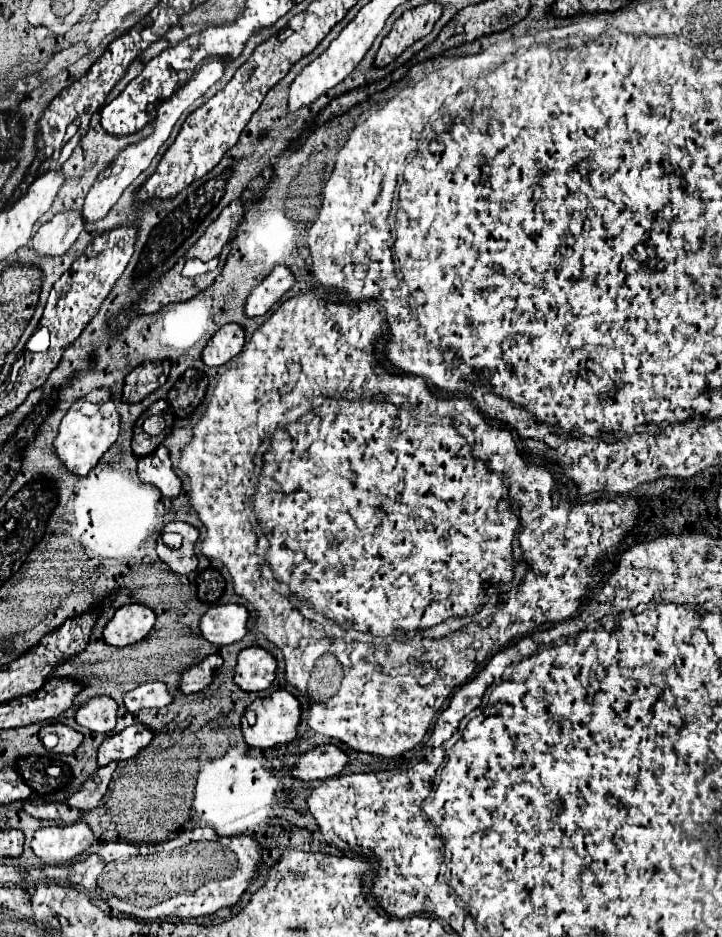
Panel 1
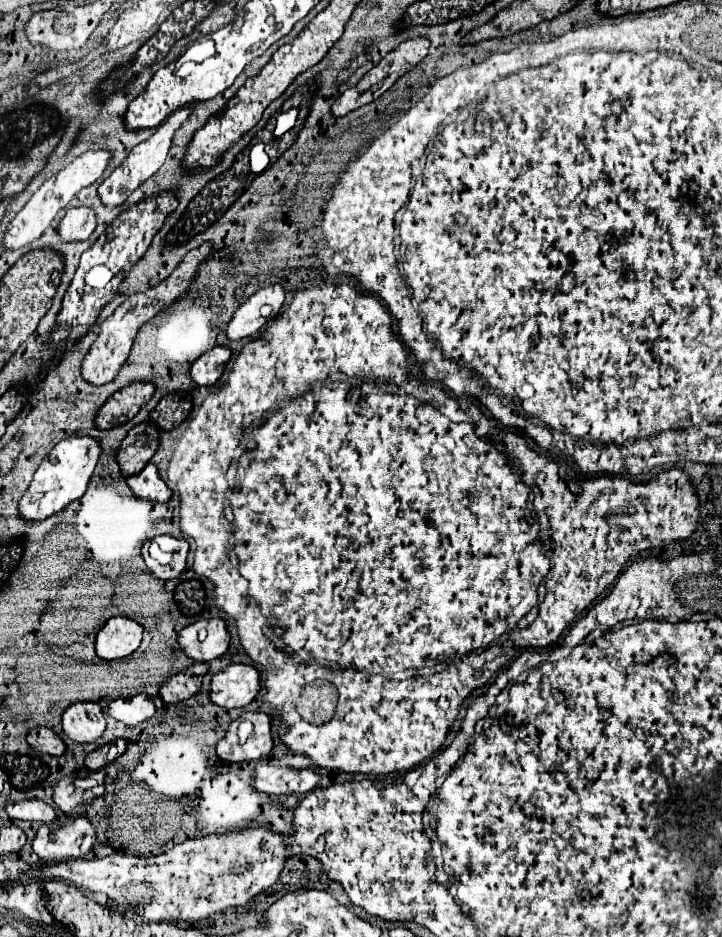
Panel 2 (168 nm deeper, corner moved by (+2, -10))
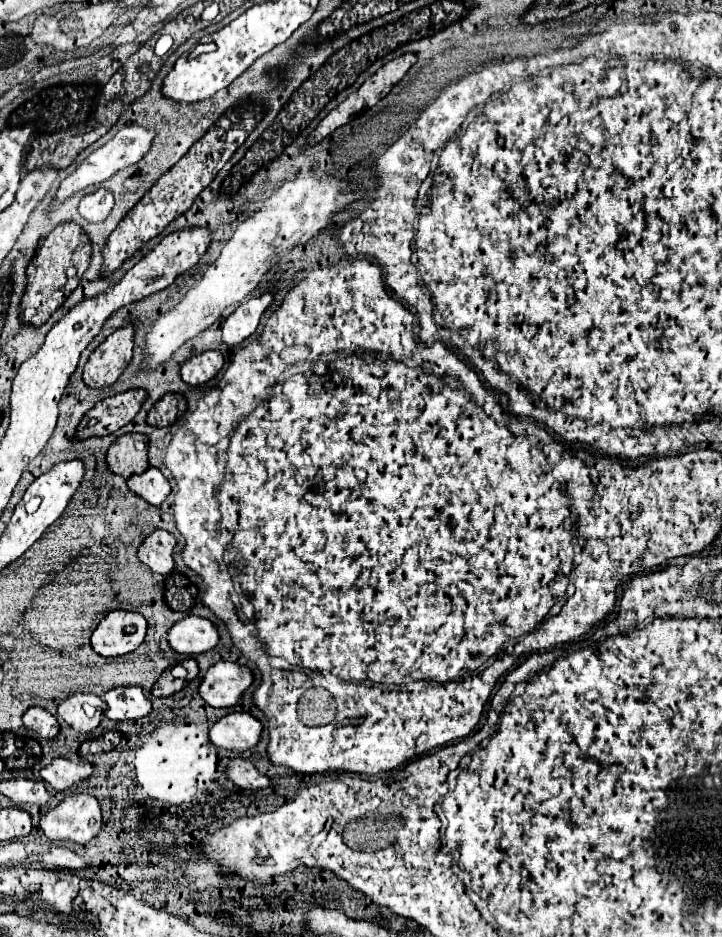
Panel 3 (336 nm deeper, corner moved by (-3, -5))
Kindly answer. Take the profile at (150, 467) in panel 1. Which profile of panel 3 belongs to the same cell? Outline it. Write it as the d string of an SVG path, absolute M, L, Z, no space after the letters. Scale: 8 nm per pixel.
M148 467L144 473L132 475L128 479L128 487L152 505L160 505L170 495L170 483L156 467Z

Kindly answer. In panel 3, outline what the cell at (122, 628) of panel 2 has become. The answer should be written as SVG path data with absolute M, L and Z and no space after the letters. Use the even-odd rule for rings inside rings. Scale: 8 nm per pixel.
M110 611L102 621L100 625L96 627L96 631L92 633L92 649L102 655L102 657L120 657L120 655L126 655L134 649L140 647L140 643L144 641L144 635L146 635L146 619L140 615L140 613L134 613L134 611ZM126 627L136 627L134 633L124 633Z

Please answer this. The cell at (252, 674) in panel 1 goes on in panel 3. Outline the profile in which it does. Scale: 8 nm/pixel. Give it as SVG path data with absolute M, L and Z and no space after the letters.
M218 661L212 665L202 683L200 695L212 707L234 707L240 703L244 691L254 683L254 675L246 665L232 661Z

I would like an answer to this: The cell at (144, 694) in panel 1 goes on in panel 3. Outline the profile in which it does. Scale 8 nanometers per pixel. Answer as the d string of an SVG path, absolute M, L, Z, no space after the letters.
M114 687L104 693L104 701L108 705L104 715L112 721L140 719L152 709L152 703L144 695L142 687Z

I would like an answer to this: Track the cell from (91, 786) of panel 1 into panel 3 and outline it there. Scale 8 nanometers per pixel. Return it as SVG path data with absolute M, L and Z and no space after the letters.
M56 759L48 767L44 767L40 771L40 775L58 793L64 793L66 789L70 789L70 787L86 781L92 775L92 771L94 771L94 767L90 763L86 763L86 761L72 763L68 759Z

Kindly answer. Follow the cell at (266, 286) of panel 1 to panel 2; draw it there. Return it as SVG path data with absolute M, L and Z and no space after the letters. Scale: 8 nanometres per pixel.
M279 284L255 292L247 302L243 302L235 310L225 330L227 338L241 340L247 336L255 336L271 318L277 316L277 312L283 306L283 300L285 300L285 290Z

